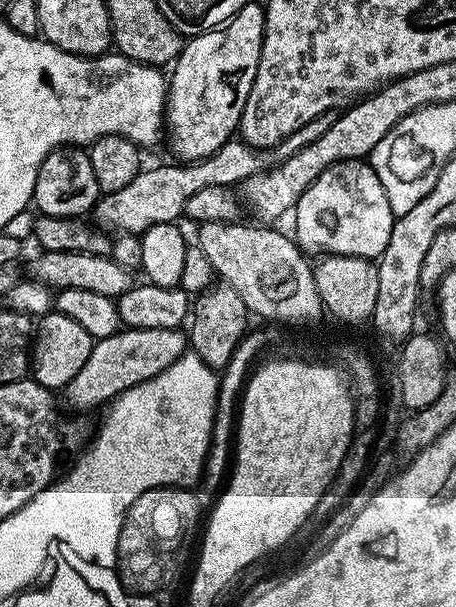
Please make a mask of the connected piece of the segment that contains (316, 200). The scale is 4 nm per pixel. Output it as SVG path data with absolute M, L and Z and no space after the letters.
M365 160L341 161L325 169L300 195L293 217L296 244L307 254L371 259L381 257L384 247L388 247L396 220L384 183Z

